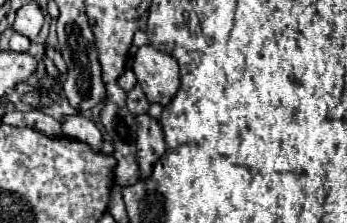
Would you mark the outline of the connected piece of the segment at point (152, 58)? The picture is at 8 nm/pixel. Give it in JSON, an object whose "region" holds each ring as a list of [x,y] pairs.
{"region":[[[152,45],[138,49],[132,71],[150,103],[168,105],[180,89],[180,71],[176,59],[154,49]]]}

